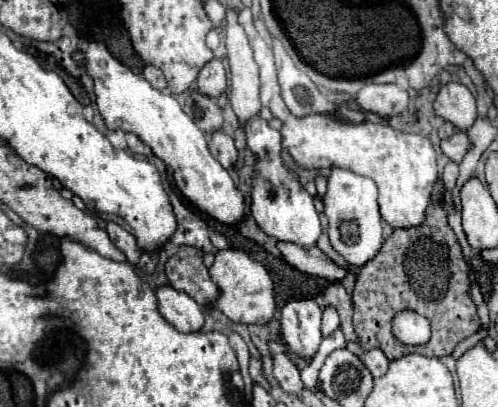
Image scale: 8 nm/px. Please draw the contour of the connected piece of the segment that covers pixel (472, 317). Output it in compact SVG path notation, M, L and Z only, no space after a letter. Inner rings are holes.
M432 204L426 212L426 222L422 226L416 228L398 228L392 232L392 236L384 242L382 250L358 270L358 278L356 278L356 288L352 294L354 300L354 330L358 334L358 342L364 350L372 350L378 348L386 354L388 360L396 360L402 358L404 354L418 352L430 358L442 358L442 356L450 356L452 350L456 348L456 344L464 338L468 338L470 334L474 334L480 326L478 314L476 314L476 306L472 302L472 298L468 296L468 264L462 258L462 250L460 244L454 236L454 230L448 226L446 220L446 212L440 204ZM396 310L414 310L420 312L422 316L426 316L432 324L432 338L428 344L424 346L404 346L402 342L398 342L392 334L392 316L396 314Z

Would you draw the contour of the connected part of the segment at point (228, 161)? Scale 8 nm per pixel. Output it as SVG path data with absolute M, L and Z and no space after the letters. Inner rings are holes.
M216 130L216 132L212 132L212 134L208 136L208 148L210 148L210 154L212 154L226 170L232 168L236 156L238 156L238 152L236 152L236 148L234 148L232 136L224 134L222 130Z

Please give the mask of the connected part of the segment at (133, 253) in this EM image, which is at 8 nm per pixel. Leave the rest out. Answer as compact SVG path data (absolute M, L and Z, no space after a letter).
M108 222L108 224L106 224L106 232L108 232L112 244L126 254L126 260L128 260L130 264L138 264L142 250L138 248L136 238L134 238L128 230L124 230L122 226L118 226L116 222Z

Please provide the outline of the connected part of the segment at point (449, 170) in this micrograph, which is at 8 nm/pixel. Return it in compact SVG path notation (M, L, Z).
M448 162L444 172L442 172L442 182L446 186L446 190L452 190L456 186L458 180L458 164L456 162Z

